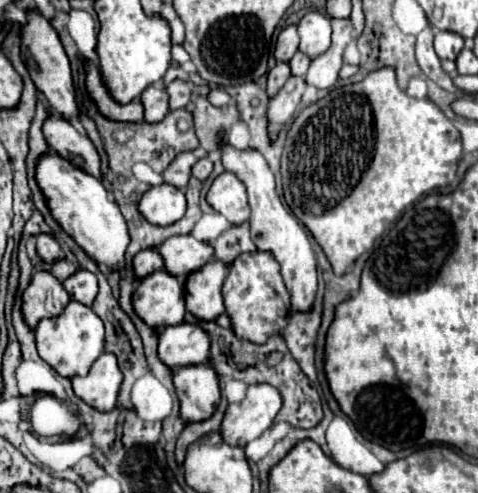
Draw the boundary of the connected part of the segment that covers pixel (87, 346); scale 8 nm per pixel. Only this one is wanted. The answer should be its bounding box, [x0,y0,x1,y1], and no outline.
[35,300,105,378]

